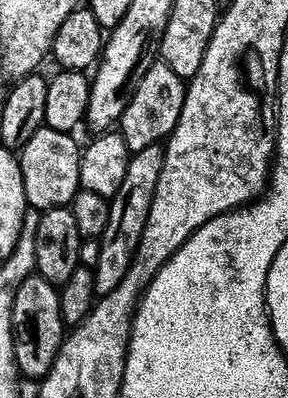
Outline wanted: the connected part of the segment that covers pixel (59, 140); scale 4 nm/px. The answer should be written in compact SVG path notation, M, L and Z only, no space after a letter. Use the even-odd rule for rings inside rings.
M43 126L39 127L34 133L34 137L30 137L30 141L26 141L26 145L20 148L18 158L22 169L22 189L26 193L26 201L31 210L41 212L55 207L69 206L75 195L81 191L80 152L82 147L79 142L76 144L76 137L75 134L67 131Z

